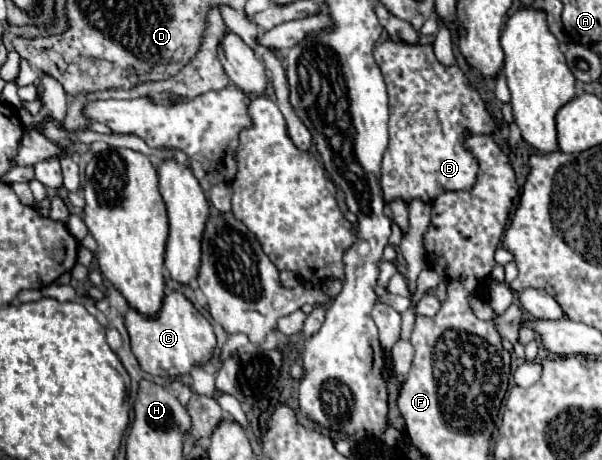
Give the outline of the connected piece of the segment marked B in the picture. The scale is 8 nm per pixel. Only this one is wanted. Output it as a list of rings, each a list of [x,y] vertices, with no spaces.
[[[386,40],[376,44],[374,60],[382,70],[384,82],[388,86],[390,96],[390,142],[382,158],[382,192],[384,200],[402,198],[404,202],[412,198],[420,198],[424,202],[432,202],[438,194],[446,190],[468,190],[478,172],[478,162],[474,156],[462,146],[462,132],[468,130],[472,134],[492,134],[494,120],[486,110],[480,94],[468,84],[468,78],[458,66],[442,66],[432,52],[432,46],[418,46],[406,42]]]

